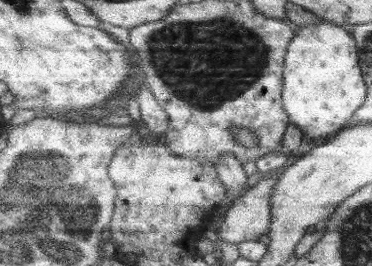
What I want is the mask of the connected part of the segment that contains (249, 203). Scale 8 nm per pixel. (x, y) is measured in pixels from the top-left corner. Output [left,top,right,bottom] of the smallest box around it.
[217,179,279,245]

